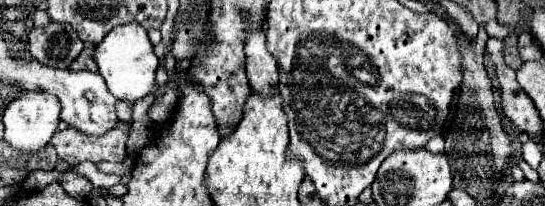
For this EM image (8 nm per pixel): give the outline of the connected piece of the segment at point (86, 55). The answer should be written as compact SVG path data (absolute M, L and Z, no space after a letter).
M88 46L88 48L84 48L82 50L82 54L72 62L72 70L88 70L88 72L98 72L98 66L96 66L96 62L94 62L94 58L92 58L92 52L94 52L94 48L92 46Z

